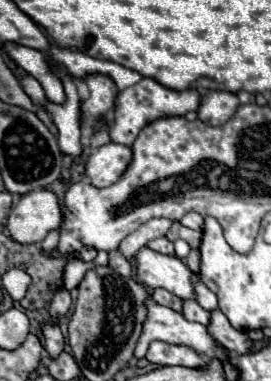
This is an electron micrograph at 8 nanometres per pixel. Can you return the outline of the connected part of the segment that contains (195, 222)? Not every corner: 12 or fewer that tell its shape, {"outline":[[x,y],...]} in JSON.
{"outline":[[189,212],[181,224],[193,230],[201,230],[203,216]]}

